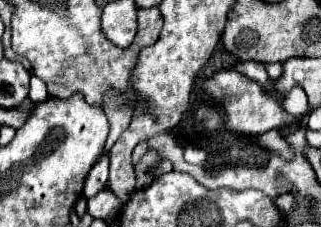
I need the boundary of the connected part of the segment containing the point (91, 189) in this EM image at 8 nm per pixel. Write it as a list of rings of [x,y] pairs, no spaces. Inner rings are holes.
[[[102,158],[88,172],[88,178],[86,178],[86,184],[84,184],[84,192],[82,194],[86,198],[96,196],[106,186],[106,180],[108,180],[108,158]]]

